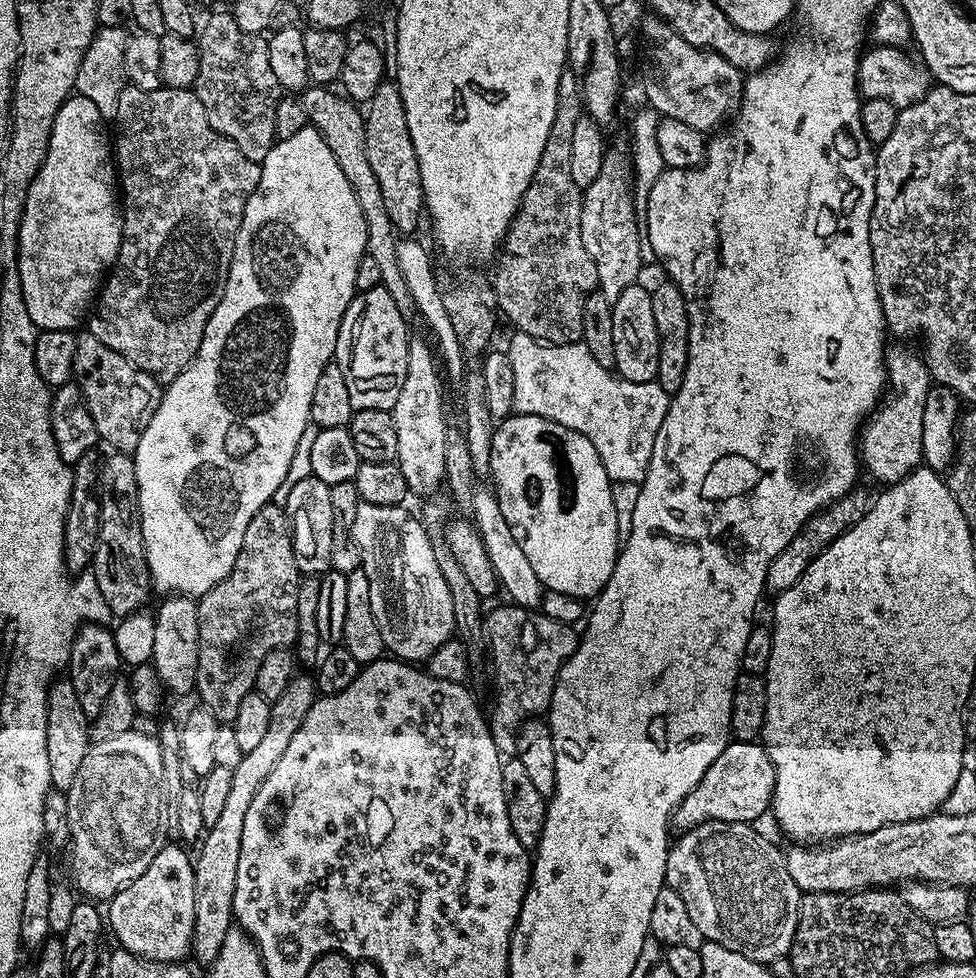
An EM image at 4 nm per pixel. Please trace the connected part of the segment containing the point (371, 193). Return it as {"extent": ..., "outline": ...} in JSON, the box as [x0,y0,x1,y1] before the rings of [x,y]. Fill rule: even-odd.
{"extent":[299,86,413,314],"outline":[[[309,86],[299,93],[300,104],[305,108],[308,116],[307,123],[320,132],[320,137],[330,146],[332,157],[338,162],[342,174],[346,174],[346,182],[350,182],[350,190],[354,190],[354,198],[358,206],[362,206],[362,214],[366,218],[366,238],[368,239],[367,255],[378,262],[380,279],[384,291],[390,294],[394,306],[402,314],[413,311],[410,289],[406,279],[399,270],[398,258],[396,257],[396,232],[386,214],[385,203],[382,202],[381,189],[374,176],[373,167],[370,166],[366,156],[366,142],[364,141],[365,113],[352,100],[341,98],[332,93],[333,89],[328,86]]]}

